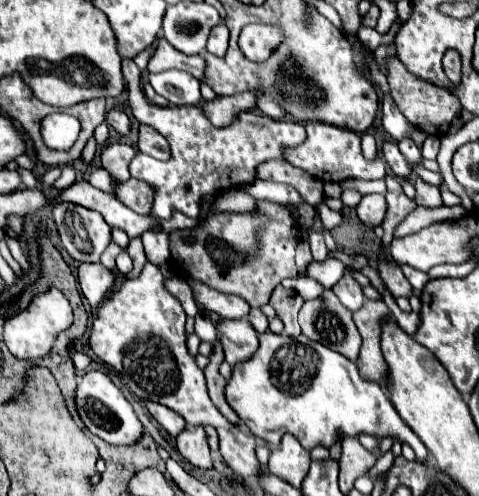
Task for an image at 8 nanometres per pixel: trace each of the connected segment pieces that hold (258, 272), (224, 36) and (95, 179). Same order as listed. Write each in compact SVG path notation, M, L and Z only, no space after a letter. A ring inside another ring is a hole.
M258 201L254 211L248 213L214 213L206 217L202 223L198 223L194 229L176 229L170 233L170 253L172 261L182 269L188 271L194 279L200 279L202 283L208 283L208 287L216 287L224 293L238 295L250 303L250 307L262 307L268 303L274 287L286 279L296 277L296 265L294 265L294 249L298 245L298 221L296 217L282 205L270 203L270 201ZM194 235L196 243L186 245L184 237Z
M224 23L216 25L212 31L210 31L210 37L208 37L208 45L206 49L212 53L212 55L218 55L222 57L228 49L228 27Z
M101 167L96 168L91 172L88 181L92 183L94 187L102 191L108 191L108 193L112 191L112 180L108 177L108 171Z

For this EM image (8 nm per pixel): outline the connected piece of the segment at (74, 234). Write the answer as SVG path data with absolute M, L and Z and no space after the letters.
M58 203L52 209L52 217L66 251L80 263L96 263L112 239L104 217L86 207Z

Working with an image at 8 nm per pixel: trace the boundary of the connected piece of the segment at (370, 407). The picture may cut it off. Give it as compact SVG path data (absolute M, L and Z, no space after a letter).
M264 331L258 339L258 351L248 361L236 363L226 383L228 405L248 425L252 435L276 447L284 433L292 433L306 449L314 449L318 443L330 447L338 431L346 437L356 437L358 433L392 435L408 443L420 463L428 461L424 443L400 419L382 387L360 379L356 363L304 335L288 337Z

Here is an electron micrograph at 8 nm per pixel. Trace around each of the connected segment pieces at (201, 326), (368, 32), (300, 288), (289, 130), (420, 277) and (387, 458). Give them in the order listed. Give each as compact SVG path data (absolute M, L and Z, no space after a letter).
M199 312L195 318L194 331L198 335L201 341L213 342L217 337L217 332L215 326L212 324L211 320L204 318L202 316L208 316L205 313Z
M394 23L388 35L378 35L376 29L370 29L370 27L364 27L364 25L362 25L362 27L358 29L358 33L356 33L356 39L358 39L358 43L360 43L364 49L374 51L380 43L392 43L398 27L400 27L400 23Z
M298 277L296 279L296 291L298 291L298 295L302 297L302 299L318 299L318 297L322 297L322 293L324 293L324 287L318 283L318 281L314 281L314 279L310 279L310 277Z
M132 59L122 61L122 77L126 81L130 93L130 107L134 117L154 127L162 133L170 147L170 161L152 161L152 157L136 157L130 163L130 173L138 179L144 179L156 187L154 199L154 215L160 219L170 219L172 209L186 213L188 217L198 217L200 197L204 193L220 193L224 189L234 189L256 179L256 163L282 157L280 147L290 145L296 147L304 143L306 129L296 121L274 121L270 117L240 115L232 127L212 127L208 119L204 119L200 107L156 107L146 101L140 89L141 70Z
M402 265L400 269L402 269L404 277L410 281L410 285L412 285L414 289L420 289L420 291L422 291L422 287L428 283L428 275L426 275L426 273L422 273L422 271L418 271L418 269L410 267L410 265Z
M389 450L387 453L377 459L374 467L370 469L370 477L374 479L374 477L376 477L377 475L387 471L392 466L393 462L394 456L392 454L392 451Z

